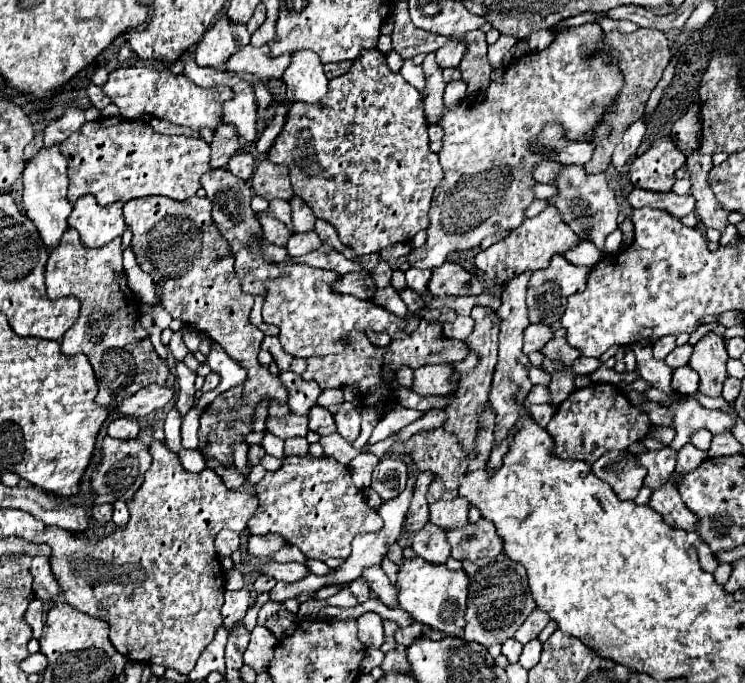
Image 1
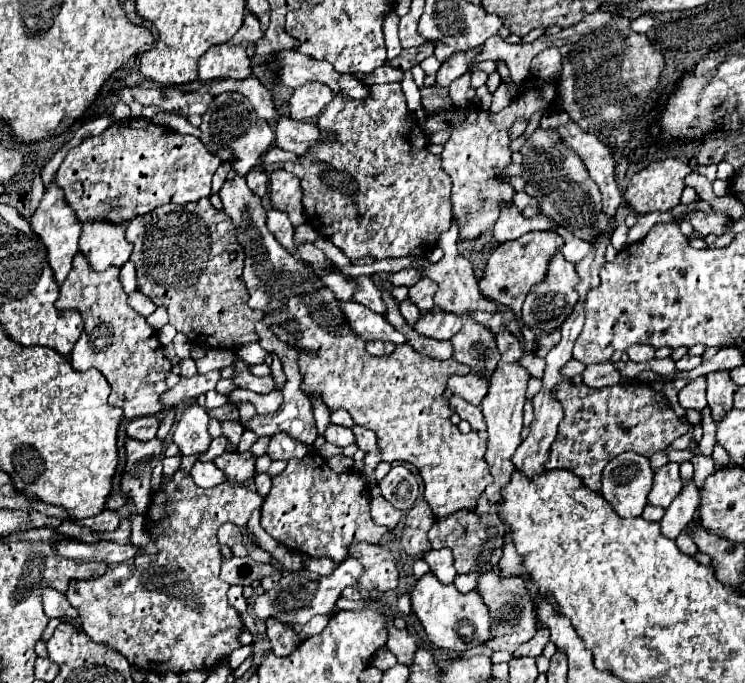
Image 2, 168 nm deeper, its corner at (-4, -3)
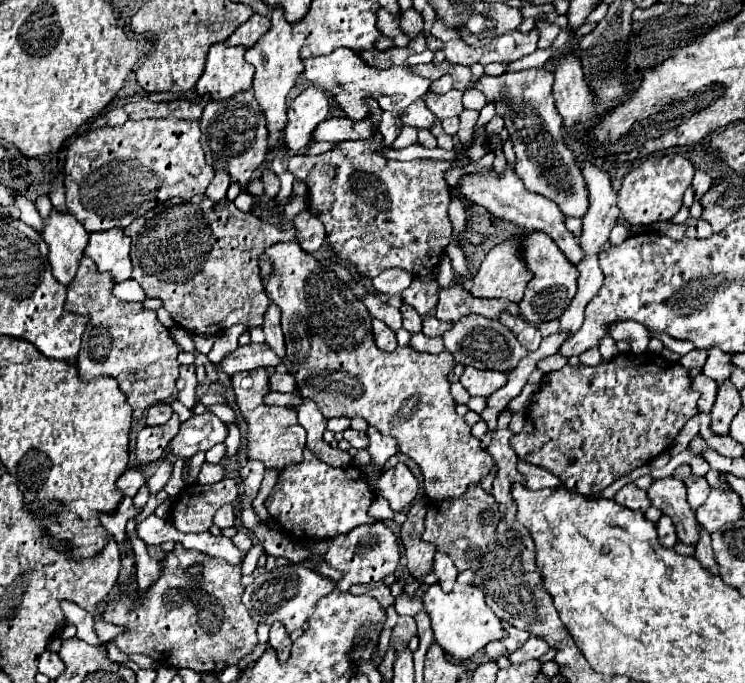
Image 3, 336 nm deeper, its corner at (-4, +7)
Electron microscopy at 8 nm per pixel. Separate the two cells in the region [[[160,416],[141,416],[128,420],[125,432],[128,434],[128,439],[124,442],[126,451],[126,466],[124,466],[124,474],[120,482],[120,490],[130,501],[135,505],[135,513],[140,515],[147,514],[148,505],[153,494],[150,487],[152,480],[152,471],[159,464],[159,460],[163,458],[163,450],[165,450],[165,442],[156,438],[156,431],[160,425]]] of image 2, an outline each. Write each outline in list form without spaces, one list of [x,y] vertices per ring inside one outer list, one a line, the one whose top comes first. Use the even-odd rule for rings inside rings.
[[[158,415],[133,418],[128,420],[125,432],[128,434],[128,438],[133,440],[153,440],[156,437],[156,431],[158,431],[160,423],[160,416]]]
[[[128,438],[124,442],[126,466],[120,482],[120,490],[135,505],[135,513],[147,514],[148,505],[153,494],[150,487],[152,471],[163,458],[165,442],[158,440],[141,441]]]

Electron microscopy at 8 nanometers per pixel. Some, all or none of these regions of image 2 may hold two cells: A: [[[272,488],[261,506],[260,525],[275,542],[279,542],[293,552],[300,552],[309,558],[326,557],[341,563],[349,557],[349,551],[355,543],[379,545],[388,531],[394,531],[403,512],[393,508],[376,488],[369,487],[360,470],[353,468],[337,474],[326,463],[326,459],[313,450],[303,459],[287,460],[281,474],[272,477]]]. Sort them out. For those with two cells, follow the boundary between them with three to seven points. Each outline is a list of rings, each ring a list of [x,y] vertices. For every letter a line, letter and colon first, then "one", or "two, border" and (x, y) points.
A: two, border (372, 488), (368, 499), (371, 518), (388, 530)

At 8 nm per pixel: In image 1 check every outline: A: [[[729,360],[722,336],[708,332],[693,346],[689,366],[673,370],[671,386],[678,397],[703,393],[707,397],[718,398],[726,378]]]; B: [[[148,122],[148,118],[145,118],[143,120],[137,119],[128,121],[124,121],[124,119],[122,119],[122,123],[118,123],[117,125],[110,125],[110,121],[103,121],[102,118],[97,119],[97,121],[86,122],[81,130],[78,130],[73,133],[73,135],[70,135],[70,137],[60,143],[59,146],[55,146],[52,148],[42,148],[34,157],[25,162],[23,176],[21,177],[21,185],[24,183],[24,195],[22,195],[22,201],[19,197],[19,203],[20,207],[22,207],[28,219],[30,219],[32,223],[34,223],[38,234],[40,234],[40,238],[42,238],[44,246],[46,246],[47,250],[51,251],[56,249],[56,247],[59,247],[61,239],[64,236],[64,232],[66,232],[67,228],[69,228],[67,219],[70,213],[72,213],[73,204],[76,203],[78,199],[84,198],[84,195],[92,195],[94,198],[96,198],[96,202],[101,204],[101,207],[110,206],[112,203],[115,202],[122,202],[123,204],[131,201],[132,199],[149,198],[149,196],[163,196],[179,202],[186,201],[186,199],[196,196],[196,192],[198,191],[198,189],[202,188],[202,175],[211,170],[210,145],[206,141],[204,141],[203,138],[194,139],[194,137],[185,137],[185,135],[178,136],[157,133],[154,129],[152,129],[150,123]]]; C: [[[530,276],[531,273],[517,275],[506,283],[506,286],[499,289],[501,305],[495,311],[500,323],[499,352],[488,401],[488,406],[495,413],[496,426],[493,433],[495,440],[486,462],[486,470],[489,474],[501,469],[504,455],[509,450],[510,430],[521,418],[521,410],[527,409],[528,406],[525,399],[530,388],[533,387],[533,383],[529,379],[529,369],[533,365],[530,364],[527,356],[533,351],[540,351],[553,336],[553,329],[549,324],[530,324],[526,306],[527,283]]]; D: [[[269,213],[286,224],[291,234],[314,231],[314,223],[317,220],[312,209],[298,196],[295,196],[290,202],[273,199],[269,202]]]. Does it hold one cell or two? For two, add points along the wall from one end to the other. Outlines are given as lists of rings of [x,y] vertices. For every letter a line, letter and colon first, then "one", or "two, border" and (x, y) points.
A: two, border (688, 366), (698, 375), (699, 392)
B: two, border (59, 146), (59, 152), (66, 161), (68, 182), (66, 197), (72, 204)
C: two, border (530, 324), (522, 332), (522, 351), (526, 356)
D: two, border (290, 202), (291, 221), (295, 231)

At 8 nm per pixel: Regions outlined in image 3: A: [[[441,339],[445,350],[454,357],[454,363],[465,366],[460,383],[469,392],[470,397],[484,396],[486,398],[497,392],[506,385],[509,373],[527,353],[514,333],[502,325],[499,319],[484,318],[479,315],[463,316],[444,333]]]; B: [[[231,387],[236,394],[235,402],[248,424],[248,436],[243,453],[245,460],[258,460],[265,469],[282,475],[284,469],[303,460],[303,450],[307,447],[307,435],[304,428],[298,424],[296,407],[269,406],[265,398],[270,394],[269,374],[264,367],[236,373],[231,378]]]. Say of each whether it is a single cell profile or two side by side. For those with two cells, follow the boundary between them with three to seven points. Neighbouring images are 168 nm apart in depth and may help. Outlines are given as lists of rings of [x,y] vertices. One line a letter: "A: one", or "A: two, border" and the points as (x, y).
A: two, border (465, 367), (494, 369), (508, 373)
B: one

